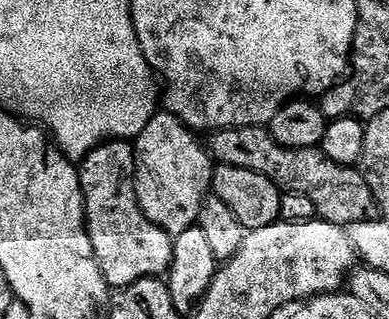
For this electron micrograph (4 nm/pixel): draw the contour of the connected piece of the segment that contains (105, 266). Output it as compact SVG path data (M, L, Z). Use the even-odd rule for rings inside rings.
M108 141L95 147L78 164L79 180L87 210L87 232L93 241L95 259L103 270L108 287L122 289L142 279L157 279L171 270L175 241L145 215L139 204L139 188L135 185L135 148L127 141Z

